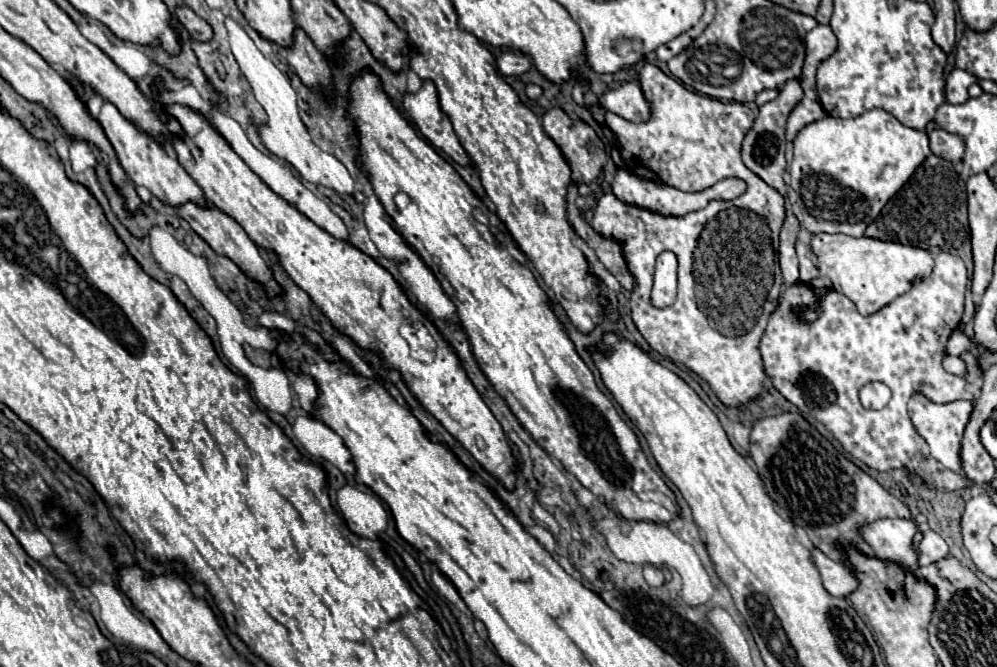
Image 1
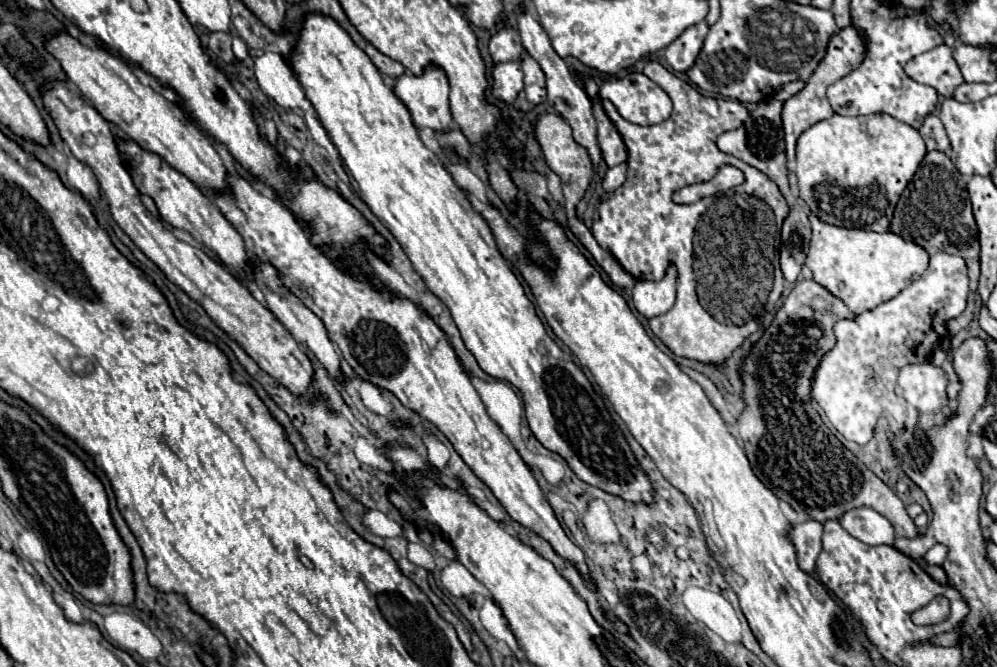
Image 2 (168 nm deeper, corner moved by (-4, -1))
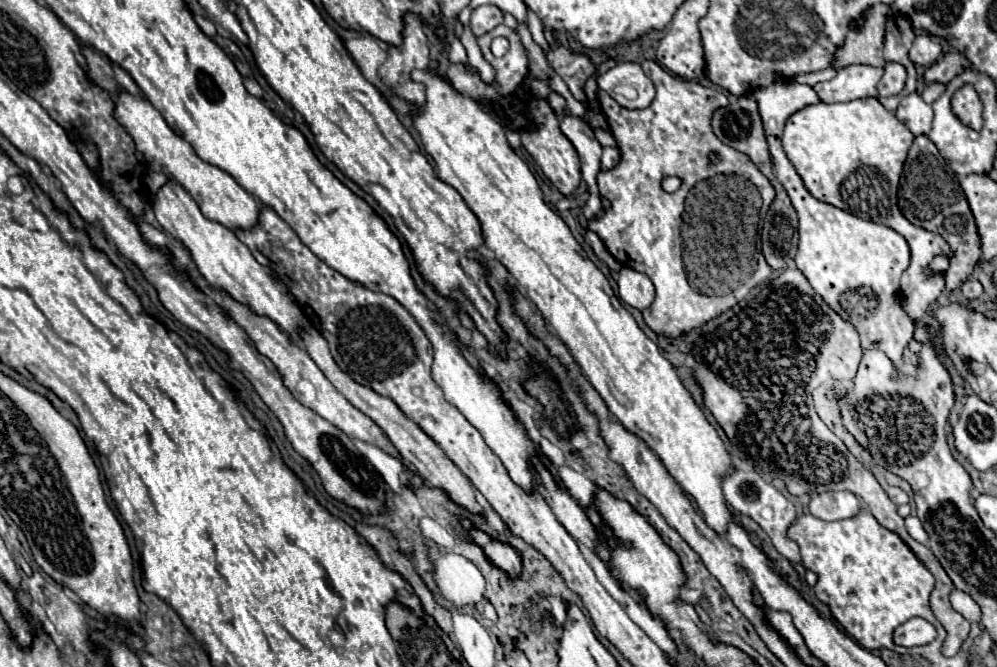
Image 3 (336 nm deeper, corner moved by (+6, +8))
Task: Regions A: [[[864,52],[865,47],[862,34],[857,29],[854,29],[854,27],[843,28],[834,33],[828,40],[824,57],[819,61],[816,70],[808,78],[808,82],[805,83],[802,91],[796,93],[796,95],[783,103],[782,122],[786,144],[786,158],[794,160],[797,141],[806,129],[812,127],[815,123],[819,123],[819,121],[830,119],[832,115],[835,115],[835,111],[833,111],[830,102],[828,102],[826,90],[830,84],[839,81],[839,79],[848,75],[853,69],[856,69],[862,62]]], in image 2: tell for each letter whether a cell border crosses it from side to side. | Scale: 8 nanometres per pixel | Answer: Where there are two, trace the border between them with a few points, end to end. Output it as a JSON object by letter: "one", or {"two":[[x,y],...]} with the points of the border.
{"A":"one"}

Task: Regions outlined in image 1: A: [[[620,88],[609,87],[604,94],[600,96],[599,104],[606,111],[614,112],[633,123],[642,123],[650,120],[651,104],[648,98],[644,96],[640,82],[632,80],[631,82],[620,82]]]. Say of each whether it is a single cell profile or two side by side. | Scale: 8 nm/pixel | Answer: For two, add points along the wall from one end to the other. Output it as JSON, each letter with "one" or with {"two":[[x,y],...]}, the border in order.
{"A":"one"}

